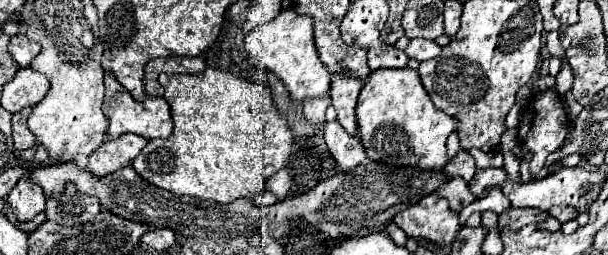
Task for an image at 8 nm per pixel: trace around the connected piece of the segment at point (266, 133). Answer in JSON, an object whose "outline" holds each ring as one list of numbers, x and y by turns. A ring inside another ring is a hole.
{"outline":[[207,67,201,75,159,75,159,83,165,89,165,101,171,107,173,133,167,139,149,141,141,153,133,159,131,167,151,185,167,189,177,195,191,195,197,199,209,199,215,203,229,203,239,197,253,198,267,189,267,179,279,171,293,145,291,129,287,121,279,117,271,101,271,91,265,85,251,83,231,73]]}

